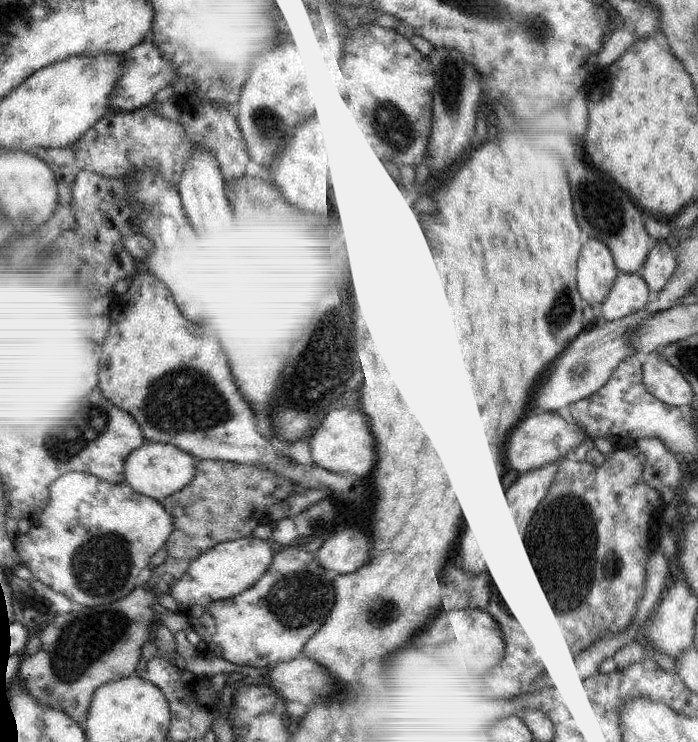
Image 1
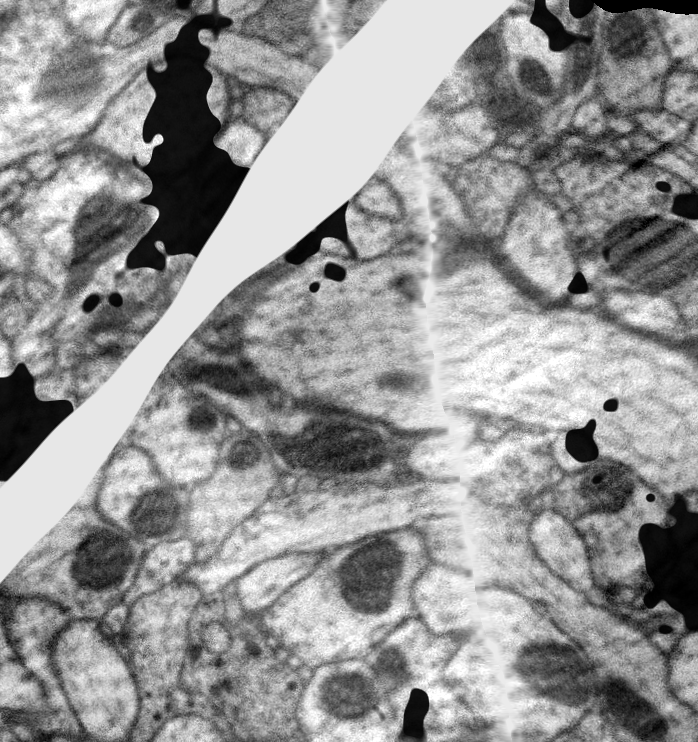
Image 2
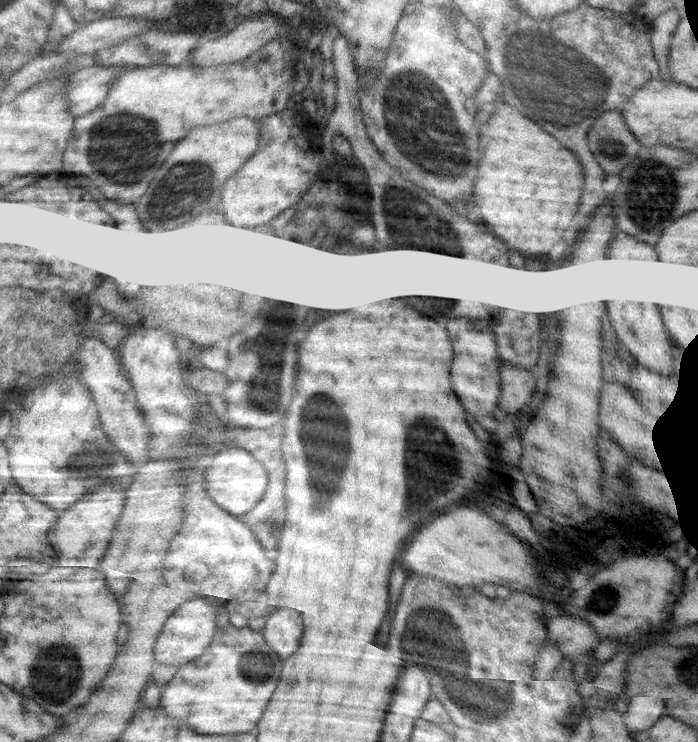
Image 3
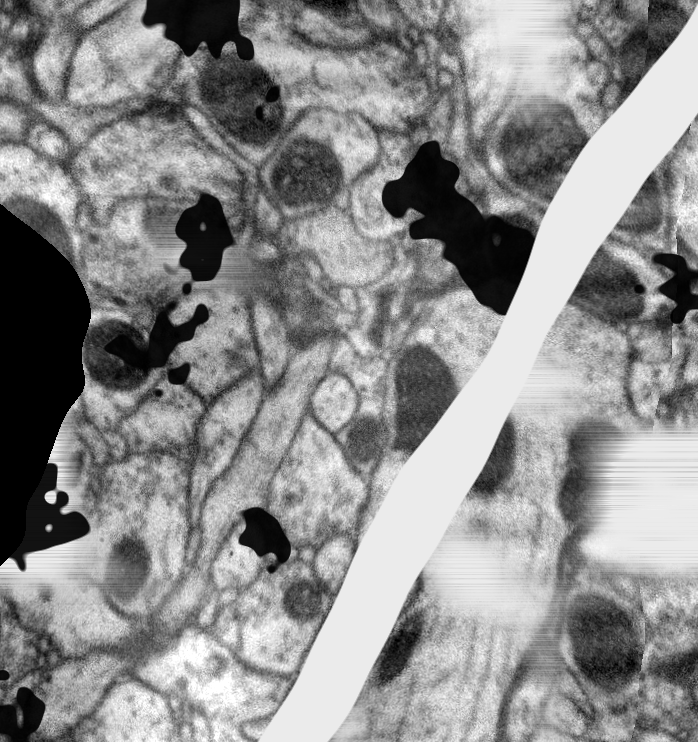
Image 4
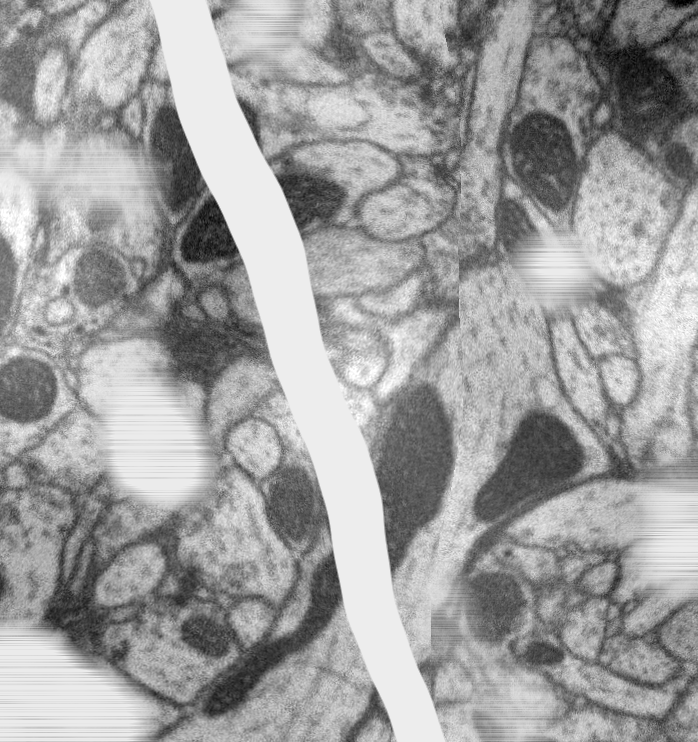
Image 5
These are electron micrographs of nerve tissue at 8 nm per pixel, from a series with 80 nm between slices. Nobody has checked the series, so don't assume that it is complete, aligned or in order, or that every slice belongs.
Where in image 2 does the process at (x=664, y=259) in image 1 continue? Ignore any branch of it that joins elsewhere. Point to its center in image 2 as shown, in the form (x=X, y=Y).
(x=261, y=108)

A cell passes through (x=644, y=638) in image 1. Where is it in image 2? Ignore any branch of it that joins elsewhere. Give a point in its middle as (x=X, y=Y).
(x=668, y=129)

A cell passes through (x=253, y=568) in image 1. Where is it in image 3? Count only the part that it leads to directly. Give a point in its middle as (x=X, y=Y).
(x=188, y=632)

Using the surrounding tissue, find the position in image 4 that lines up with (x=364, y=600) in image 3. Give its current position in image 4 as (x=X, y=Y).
(x=532, y=577)

